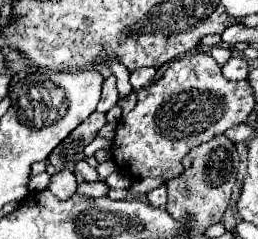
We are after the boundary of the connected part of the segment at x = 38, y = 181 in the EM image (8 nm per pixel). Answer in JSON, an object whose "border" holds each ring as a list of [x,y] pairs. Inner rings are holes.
{"border":[[[44,171],[44,173],[40,173],[40,175],[34,175],[34,177],[30,179],[30,185],[28,185],[28,187],[30,187],[30,191],[32,191],[32,193],[44,191],[44,189],[48,187],[48,183],[50,183],[50,177],[52,177],[52,175],[50,175],[50,173],[46,173],[46,171]]]}

